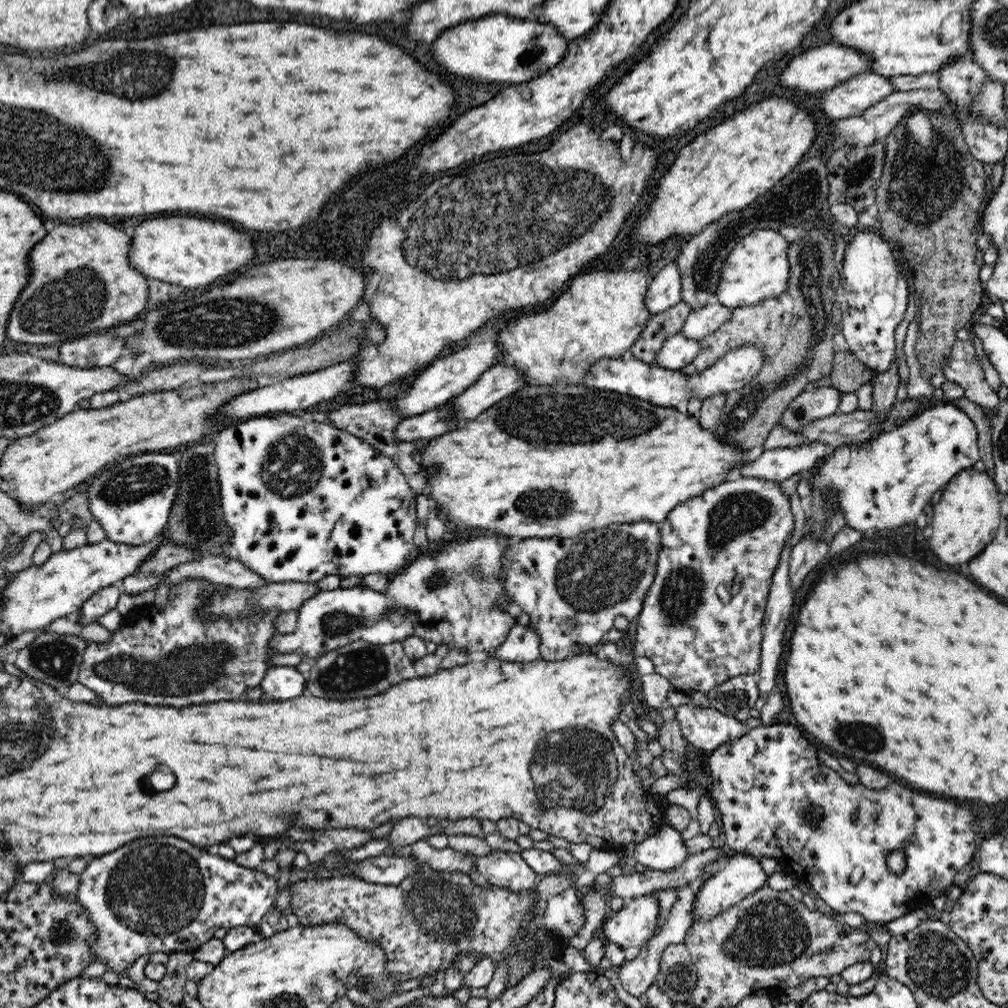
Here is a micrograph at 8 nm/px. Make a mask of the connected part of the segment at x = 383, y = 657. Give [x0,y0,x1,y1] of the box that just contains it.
[304,641,417,701]

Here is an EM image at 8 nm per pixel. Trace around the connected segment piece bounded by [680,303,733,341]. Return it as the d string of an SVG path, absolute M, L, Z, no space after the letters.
M722 303L706 304L699 309L694 308L680 333L691 340L700 341L700 338L716 332L722 326L722 322L728 322L732 309L722 305Z

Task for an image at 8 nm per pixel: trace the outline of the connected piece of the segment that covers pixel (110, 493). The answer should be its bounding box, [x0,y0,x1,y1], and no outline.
[88,452,178,546]

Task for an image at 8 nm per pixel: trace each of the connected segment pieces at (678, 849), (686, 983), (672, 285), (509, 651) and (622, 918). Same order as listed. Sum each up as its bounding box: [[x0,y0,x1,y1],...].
[[634,825,688,870],[655,942,697,1002],[644,261,682,315],[488,626,540,663],[597,892,659,949]]

